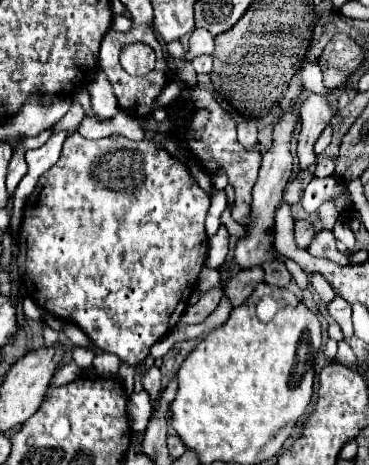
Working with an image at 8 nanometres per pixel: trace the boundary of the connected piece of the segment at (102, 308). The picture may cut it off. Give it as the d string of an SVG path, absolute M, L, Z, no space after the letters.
M74 133L74 135L66 137L58 163L52 165L38 179L34 191L26 197L22 225L18 231L18 271L20 271L22 283L26 285L28 293L32 295L32 299L36 301L36 305L40 309L50 311L54 317L58 317L62 321L78 325L98 349L114 353L120 357L120 361L134 367L148 357L150 347L156 341L160 341L166 333L170 333L176 327L182 313L186 311L188 299L194 291L194 285L198 283L200 269L204 267L206 255L208 255L208 235L204 229L204 219L206 219L208 207L210 207L210 197L198 187L198 183L194 181L190 171L176 157L172 157L166 149L156 147L152 141L148 141L148 139L130 141L122 135L110 135L106 139L92 141L92 139L84 139L82 135Z

